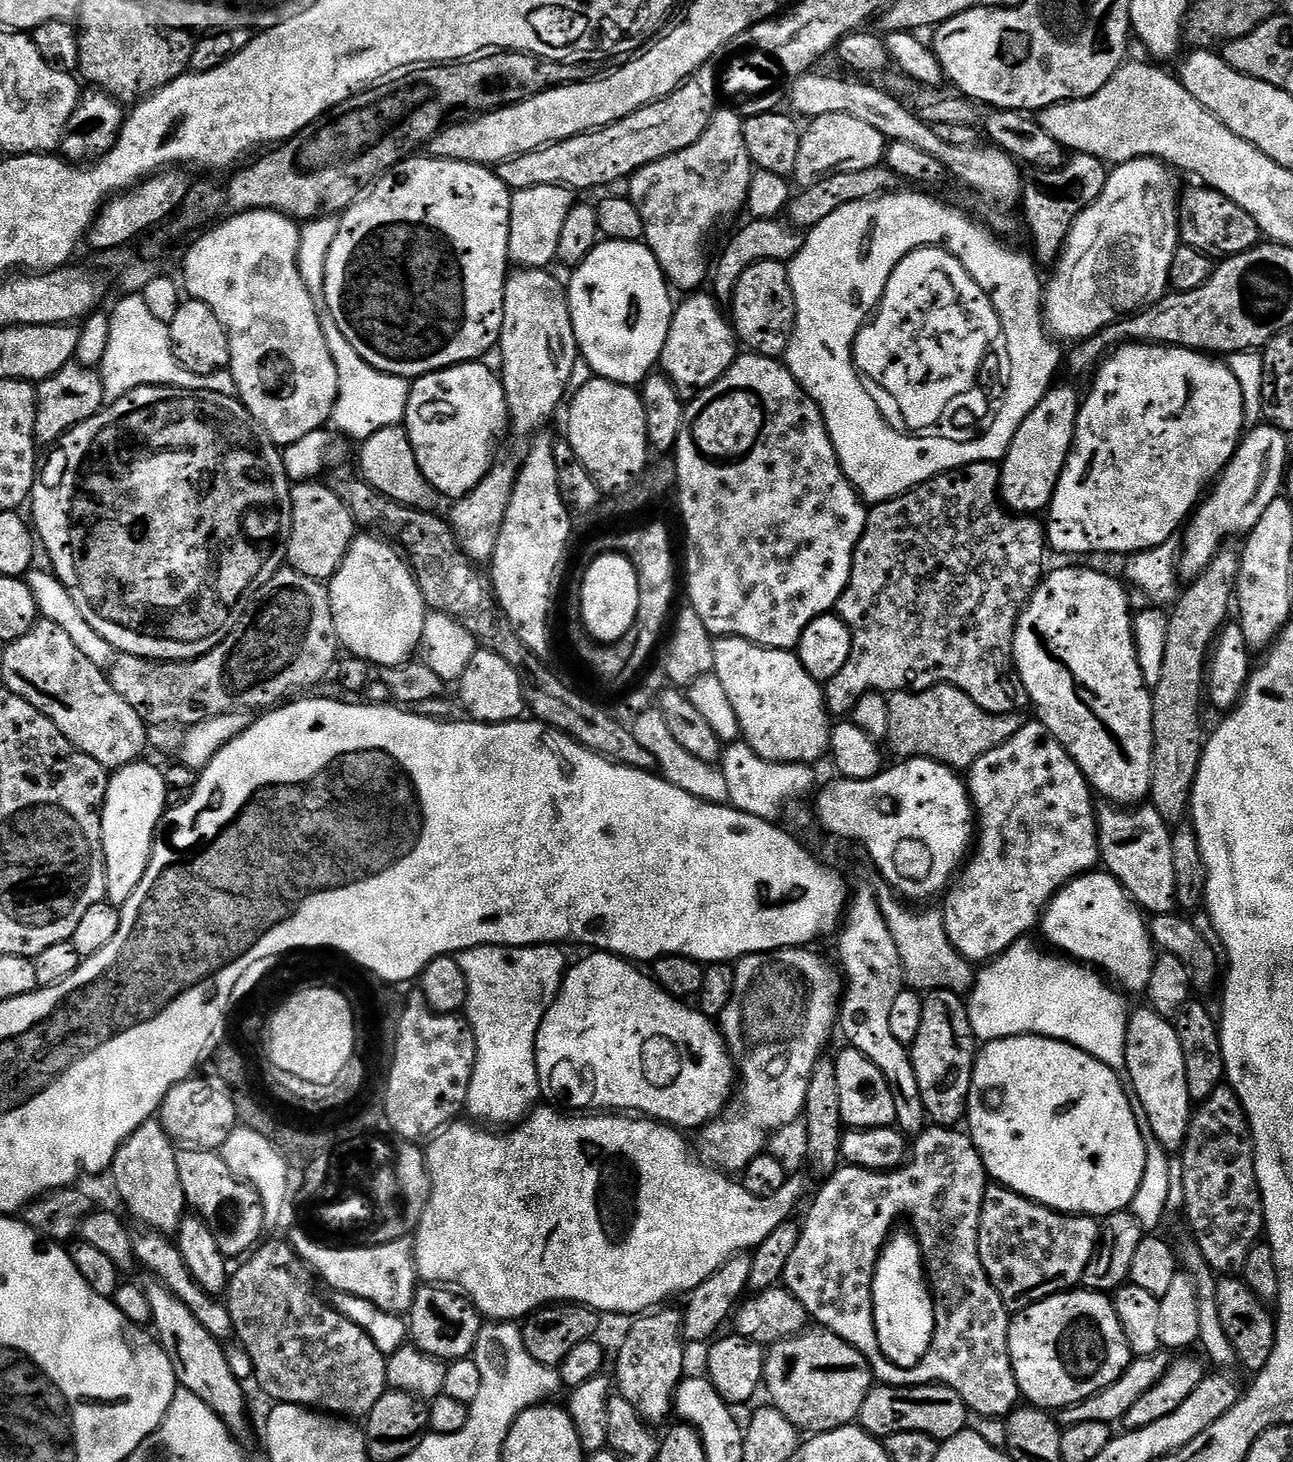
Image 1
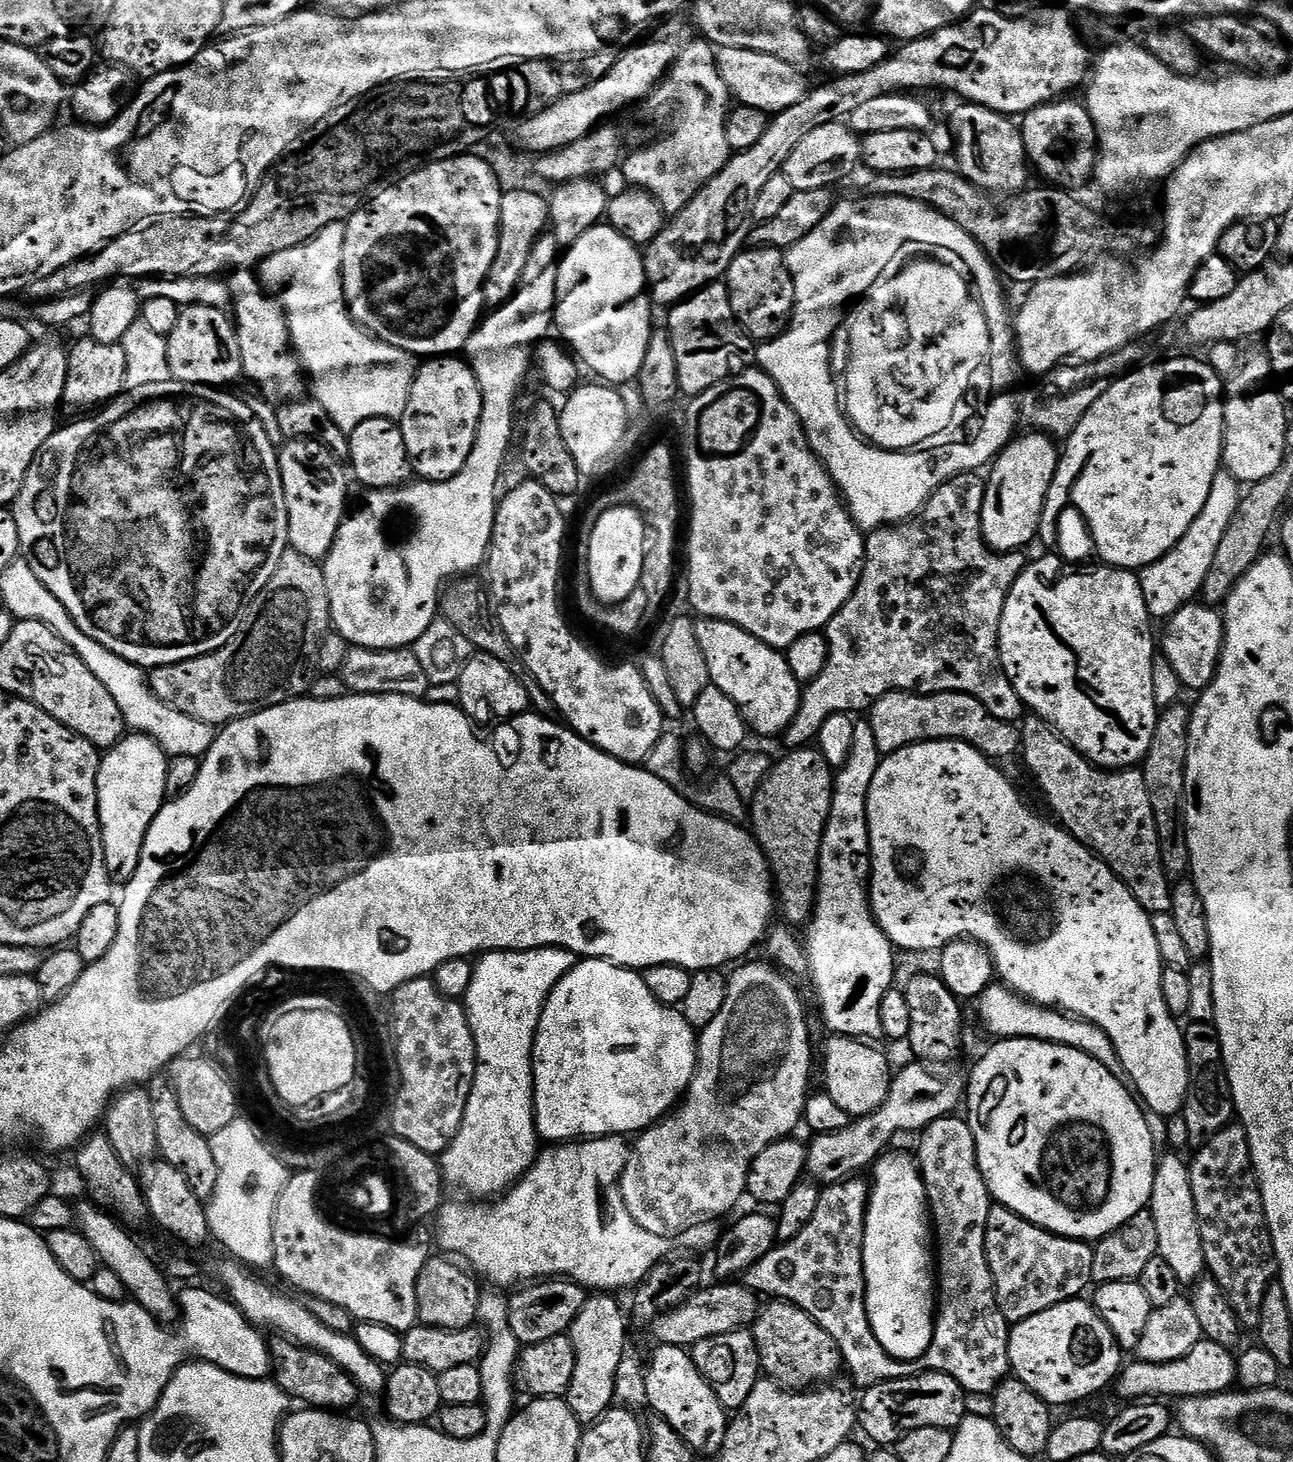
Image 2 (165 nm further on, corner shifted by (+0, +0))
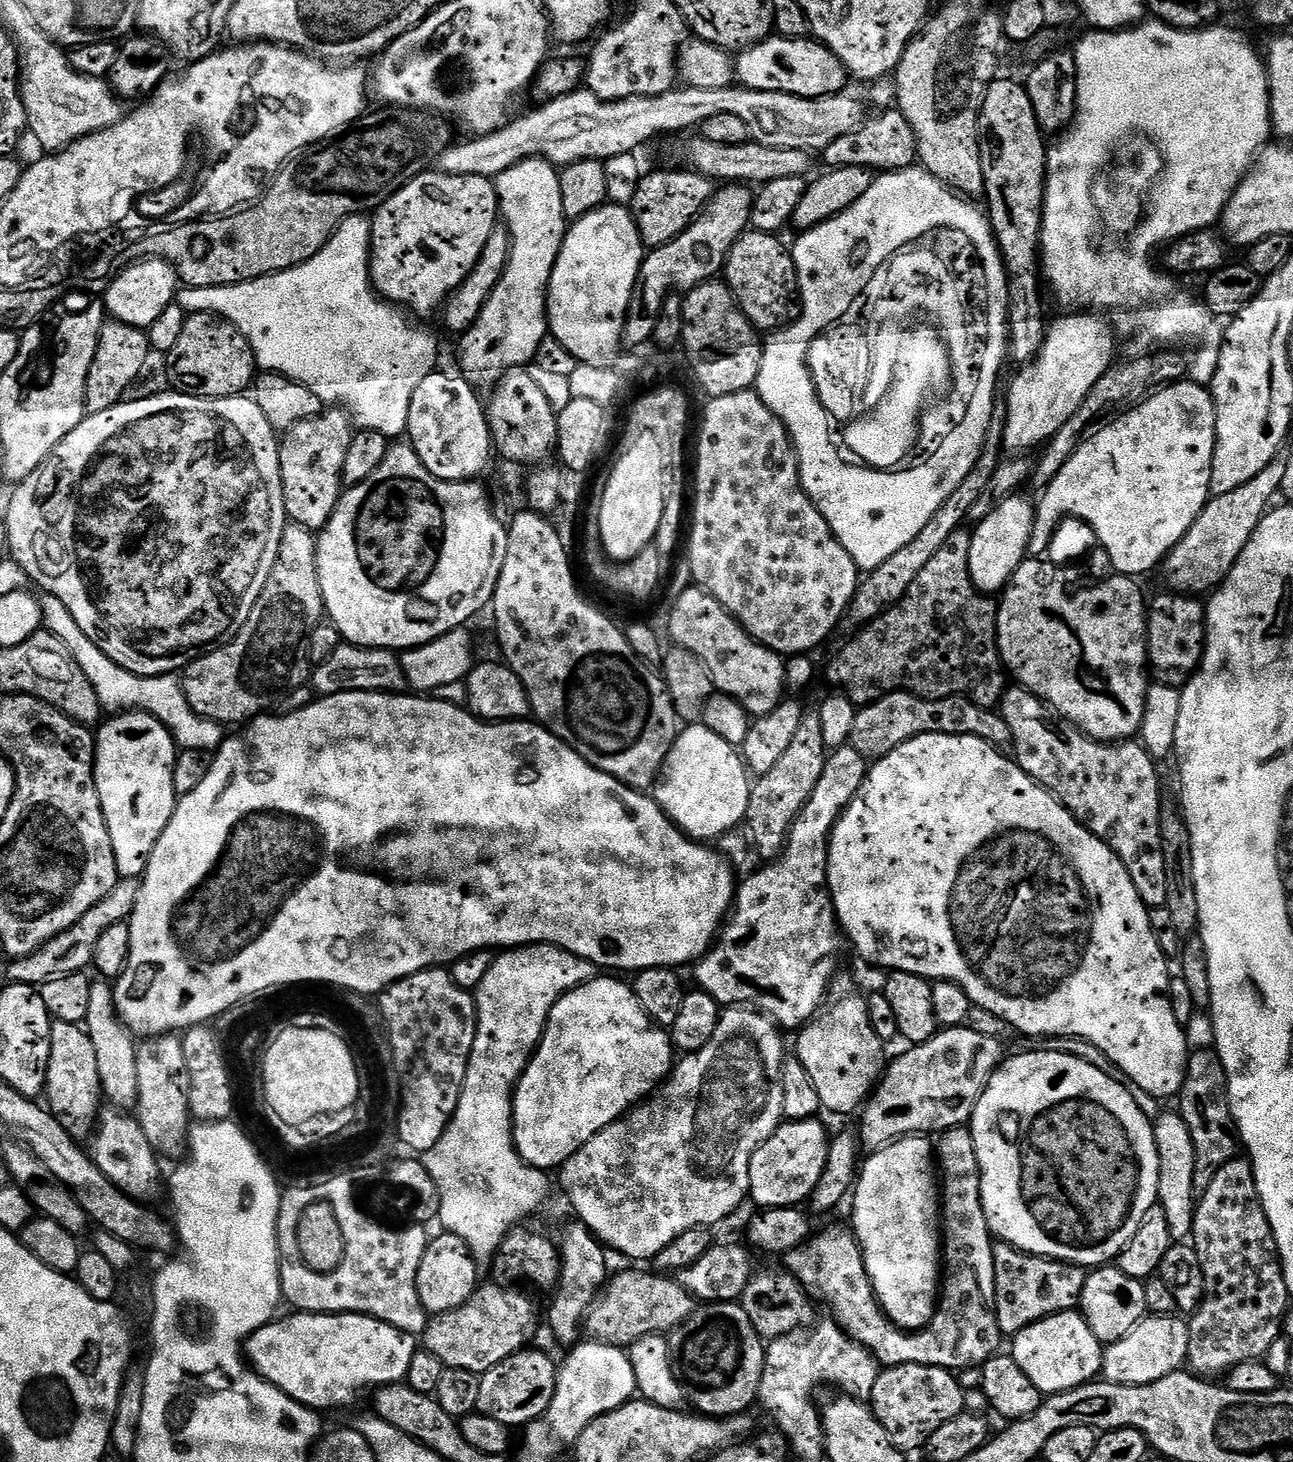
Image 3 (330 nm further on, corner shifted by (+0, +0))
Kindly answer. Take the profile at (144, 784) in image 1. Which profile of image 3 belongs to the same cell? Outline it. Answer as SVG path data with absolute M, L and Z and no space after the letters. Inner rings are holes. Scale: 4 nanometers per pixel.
M121 712L105 719L98 731L94 736L98 798L110 830L118 874L134 880L143 877L150 854L154 854L154 846L176 809L174 762L178 749L168 727L149 712Z

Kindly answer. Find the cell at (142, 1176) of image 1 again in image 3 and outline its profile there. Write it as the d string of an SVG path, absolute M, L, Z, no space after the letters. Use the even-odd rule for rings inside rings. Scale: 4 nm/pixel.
M103 978L93 979L90 986L90 1010L86 1014L83 1027L88 1029L90 1042L94 1042L94 1051L98 1058L98 1078L103 1099L117 1110L135 1109L138 1102L138 1062L136 1058L137 1041L134 1034L125 1026L116 1013L116 1003L112 993L113 985Z

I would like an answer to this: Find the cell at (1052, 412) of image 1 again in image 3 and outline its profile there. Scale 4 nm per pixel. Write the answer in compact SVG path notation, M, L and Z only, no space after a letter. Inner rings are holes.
M1017 494L1006 498L1006 502L990 510L990 514L986 514L986 518L982 518L971 529L970 578L979 592L1000 594L1007 588L1012 575L1029 555L1028 547L1035 521L1036 510L1033 501L1028 501L1024 494Z

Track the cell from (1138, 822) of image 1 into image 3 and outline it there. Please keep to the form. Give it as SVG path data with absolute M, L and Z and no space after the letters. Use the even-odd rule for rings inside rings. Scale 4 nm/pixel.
M1012 686L1005 691L998 705L1000 717L1006 722L1006 726L1010 726L1010 734L1012 735L1011 751L1014 750L1014 759L1019 764L1020 769L1030 778L1034 778L1041 788L1054 797L1062 806L1066 806L1066 810L1070 810L1072 815L1080 825L1086 830L1090 830L1102 842L1106 842L1106 846L1110 846L1110 850L1114 850L1114 854L1118 854L1118 858L1122 862L1122 866L1126 866L1126 870L1130 874L1130 882L1134 882L1134 890L1138 890L1138 894L1142 898L1142 902L1148 909L1162 908L1166 902L1167 883L1166 883L1166 862L1162 858L1162 834L1160 833L1160 805L1162 803L1162 795L1160 796L1160 776L1156 773L1158 767L1157 761L1146 751L1143 743L1140 742L1117 742L1115 744L1104 744L1101 740L1092 740L1084 735L1079 728L1069 724L1067 720L1056 715L1044 701L1038 699L1036 695L1029 692L1027 688Z

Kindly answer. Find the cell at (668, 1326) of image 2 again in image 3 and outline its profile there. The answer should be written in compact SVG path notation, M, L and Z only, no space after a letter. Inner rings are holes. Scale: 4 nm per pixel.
M655 1271L649 1272L620 1272L611 1277L605 1284L603 1292L596 1298L596 1303L588 1309L588 1314L584 1318L583 1331L588 1332L593 1341L601 1344L612 1344L615 1348L627 1349L629 1344L638 1342L638 1338L646 1338L653 1334L667 1334L673 1328L677 1328L690 1314L696 1311L698 1301L695 1296L691 1296L684 1289L679 1279L669 1278L664 1274L657 1274Z

